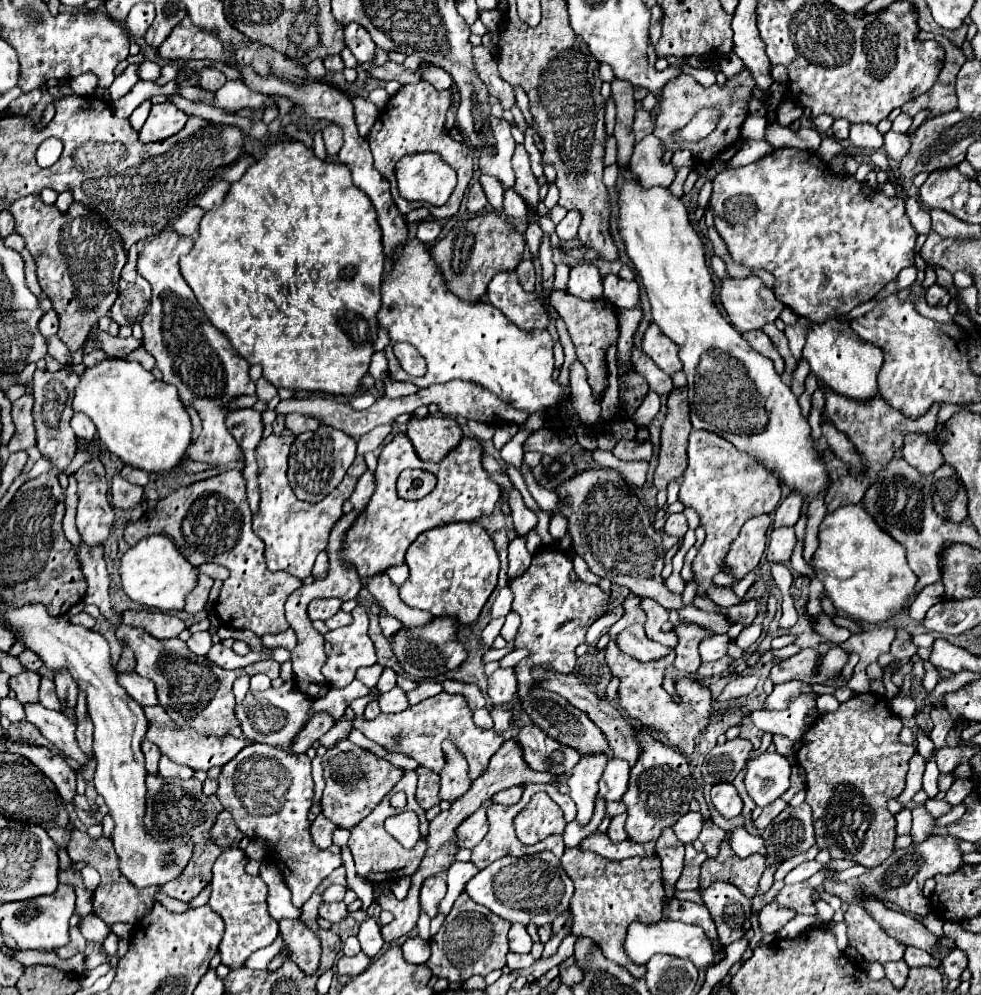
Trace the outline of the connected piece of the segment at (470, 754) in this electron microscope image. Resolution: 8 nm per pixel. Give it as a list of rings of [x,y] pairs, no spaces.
[[[439,693],[435,697],[429,697],[417,705],[409,705],[401,713],[381,713],[373,721],[367,721],[363,717],[355,717],[353,727],[359,729],[367,739],[383,745],[389,753],[405,753],[413,757],[419,765],[441,773],[445,767],[445,753],[443,753],[443,741],[453,741],[455,747],[465,755],[469,763],[469,777],[475,781],[479,775],[487,771],[487,763],[491,755],[503,745],[503,737],[497,735],[493,729],[483,731],[475,727],[473,723],[473,711],[467,705],[467,699],[463,695],[449,695]]]

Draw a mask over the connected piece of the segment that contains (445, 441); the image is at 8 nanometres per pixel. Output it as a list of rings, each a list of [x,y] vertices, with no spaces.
[[[411,415],[407,423],[407,437],[421,459],[439,461],[461,441],[463,433],[455,421],[439,421],[433,415]]]

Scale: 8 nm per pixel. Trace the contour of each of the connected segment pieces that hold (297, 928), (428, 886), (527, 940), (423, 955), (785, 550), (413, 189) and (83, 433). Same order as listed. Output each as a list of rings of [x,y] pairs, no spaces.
[[[279,921],[279,933],[283,935],[283,945],[291,951],[291,957],[299,963],[299,967],[305,973],[313,973],[317,969],[317,965],[319,965],[319,955],[321,955],[319,939],[301,921]]]
[[[433,875],[425,879],[421,887],[421,909],[433,919],[437,915],[437,903],[445,897],[447,885],[445,885],[445,875]]]
[[[511,925],[509,929],[509,951],[513,953],[529,953],[531,951],[531,937],[523,925]]]
[[[409,937],[401,949],[403,949],[403,957],[407,963],[419,965],[429,959],[429,941],[421,937]]]
[[[791,527],[773,529],[773,533],[771,533],[771,537],[769,537],[767,551],[765,551],[767,561],[787,565],[789,559],[791,559],[791,555],[793,555],[795,543],[797,543],[797,537],[795,537],[795,533],[793,533]]]
[[[431,152],[405,155],[395,167],[395,177],[397,177],[399,193],[403,193],[405,199],[409,199],[409,201],[427,201],[431,205],[443,205],[449,199],[449,195],[455,187],[453,169],[447,167],[439,155]]]
[[[75,413],[73,415],[73,419],[71,419],[71,427],[73,427],[73,431],[75,431],[75,435],[79,437],[79,439],[93,439],[95,437],[95,425],[91,423],[91,419],[87,417],[87,415],[83,415],[83,413]]]

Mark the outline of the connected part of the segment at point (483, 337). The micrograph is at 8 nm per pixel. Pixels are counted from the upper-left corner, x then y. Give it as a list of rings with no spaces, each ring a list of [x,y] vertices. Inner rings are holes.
[[[409,239],[407,247],[403,247],[397,255],[397,267],[385,275],[377,319],[391,337],[391,343],[385,347],[385,355],[389,361],[389,375],[393,379],[415,383],[419,389],[453,379],[471,381],[483,385],[515,409],[527,413],[543,411],[553,431],[569,427],[563,419],[555,417],[557,409],[565,403],[567,393],[563,385],[553,379],[553,337],[549,331],[523,331],[493,305],[481,301],[465,303],[451,295],[445,289],[441,271],[429,257],[427,245],[419,239]],[[397,341],[415,345],[425,357],[427,373],[423,377],[411,377],[401,369],[393,355],[393,343]]]

